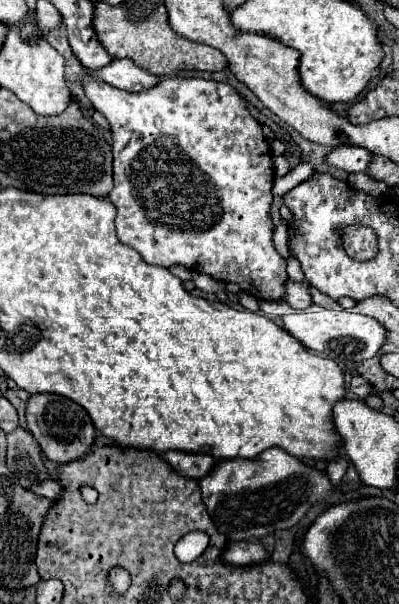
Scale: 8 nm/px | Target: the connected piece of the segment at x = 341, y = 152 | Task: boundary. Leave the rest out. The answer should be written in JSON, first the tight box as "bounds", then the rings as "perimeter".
{"bounds":[325,146,369,172],"perimeter":[[[339,146],[329,152],[325,162],[331,168],[339,168],[345,172],[365,172],[369,164],[369,154],[365,148],[355,148],[355,146]]]}

